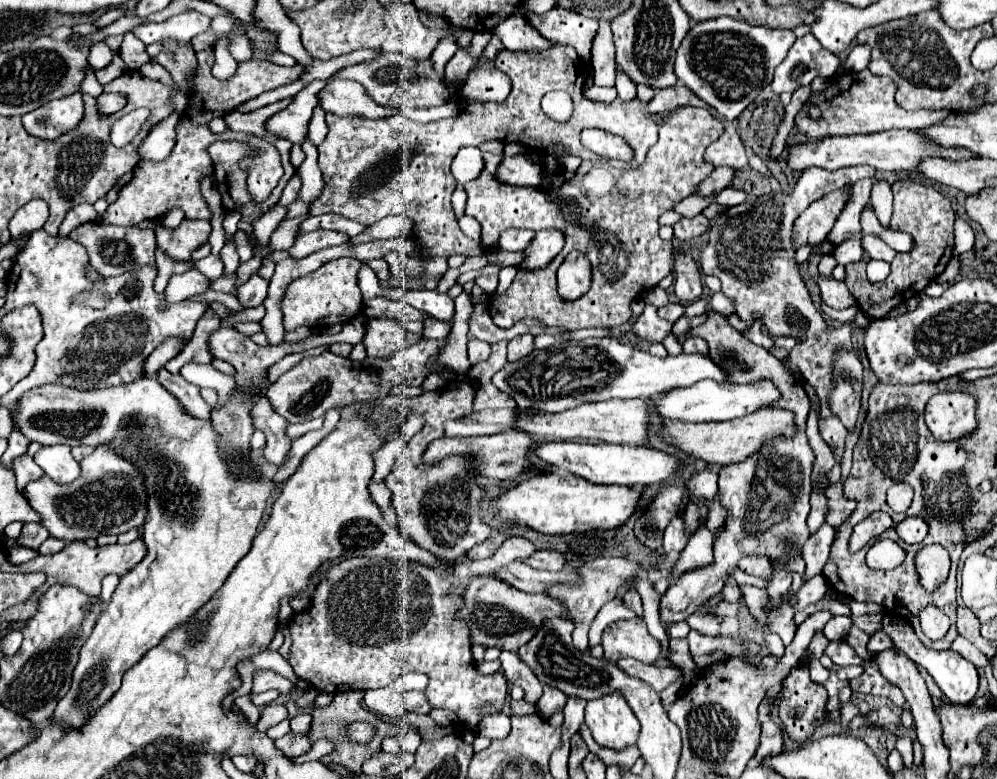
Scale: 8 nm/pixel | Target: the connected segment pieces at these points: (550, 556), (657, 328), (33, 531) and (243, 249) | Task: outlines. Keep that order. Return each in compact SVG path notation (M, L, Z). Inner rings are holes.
M535 550L535 554L523 562L531 568L549 570L549 572L557 572L557 570L565 568L565 556L559 552L553 552L553 550Z
M645 304L645 312L637 318L637 322L631 326L633 332L647 340L647 342L663 342L663 338L671 332L671 330L665 330L663 324L667 324L669 320L661 320L657 316L657 308L651 306L651 304Z
M23 524L21 536L17 540L5 540L5 544L7 548L11 548L13 544L21 544L27 548L39 548L47 538L49 538L49 532L41 524Z
M238 230L235 234L236 250L240 258L240 262L246 262L253 256L253 248L248 239L243 239L241 230Z

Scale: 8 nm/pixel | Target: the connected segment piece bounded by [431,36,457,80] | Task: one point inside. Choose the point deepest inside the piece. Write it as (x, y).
(447, 48)

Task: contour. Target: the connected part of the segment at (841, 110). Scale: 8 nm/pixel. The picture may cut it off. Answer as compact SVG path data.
M867 68L861 72L839 72L829 78L825 90L811 94L811 104L821 110L819 118L811 118L809 110L803 108L795 116L795 126L801 134L809 138L825 138L825 136L851 136L851 134L871 134L893 128L907 130L923 130L941 122L949 116L949 110L913 110L907 112L895 102L895 84L887 76L875 76Z

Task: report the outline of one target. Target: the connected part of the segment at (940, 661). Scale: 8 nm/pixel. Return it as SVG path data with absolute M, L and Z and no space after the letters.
M885 616L883 618L883 632L887 632L891 636L891 640L895 642L897 650L905 652L915 664L927 668L927 672L935 678L937 686L943 690L943 694L945 694L945 698L949 702L953 702L953 704L971 704L971 700L977 696L977 684L979 684L977 668L969 660L965 660L959 652L955 652L955 650L931 650L931 648L925 648L917 640L913 628L905 620L901 622L901 620L895 620L893 616Z

